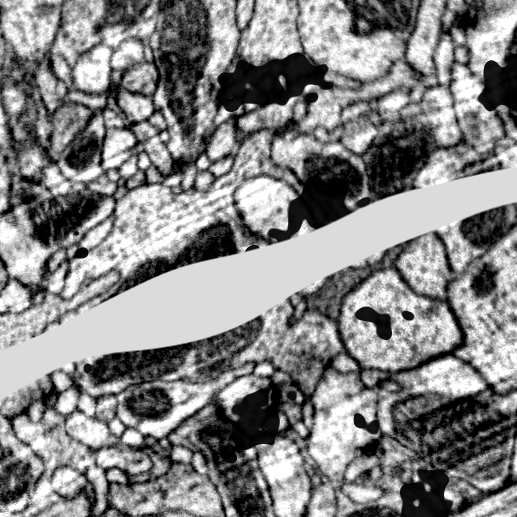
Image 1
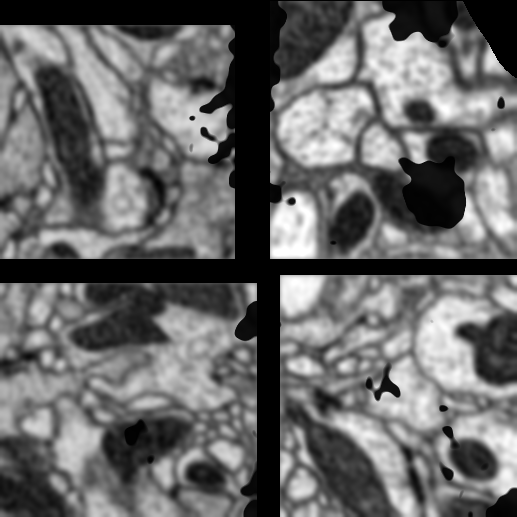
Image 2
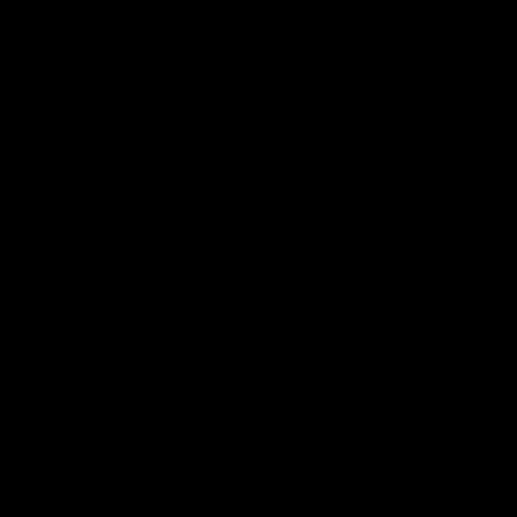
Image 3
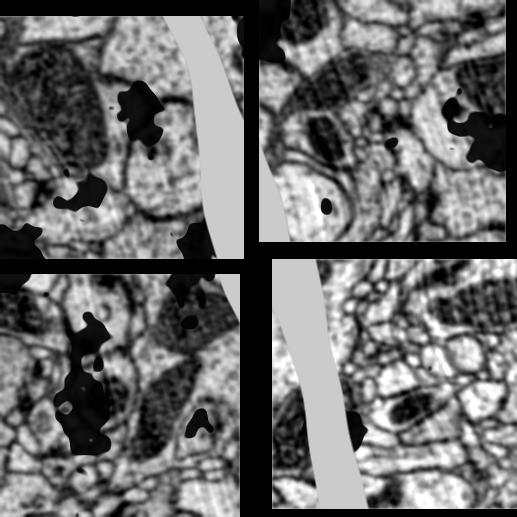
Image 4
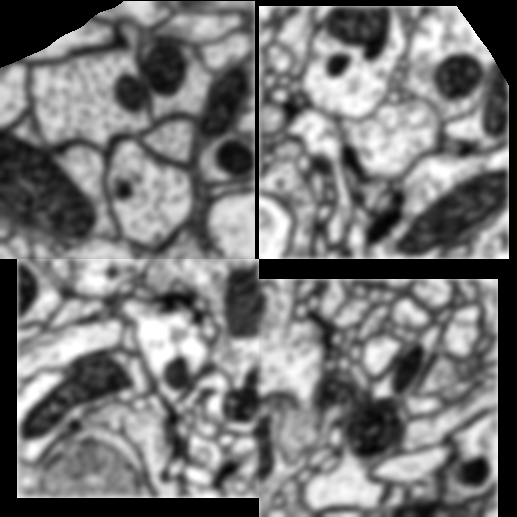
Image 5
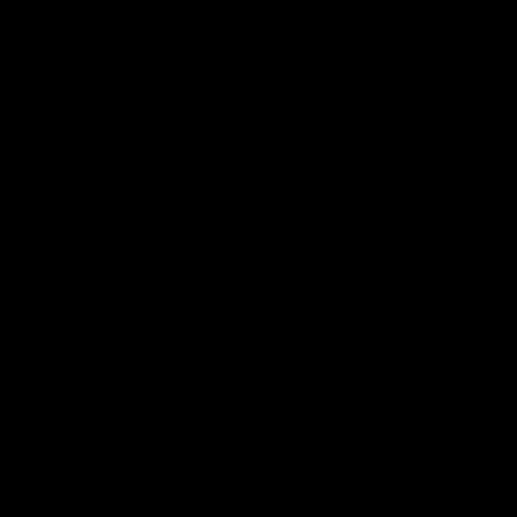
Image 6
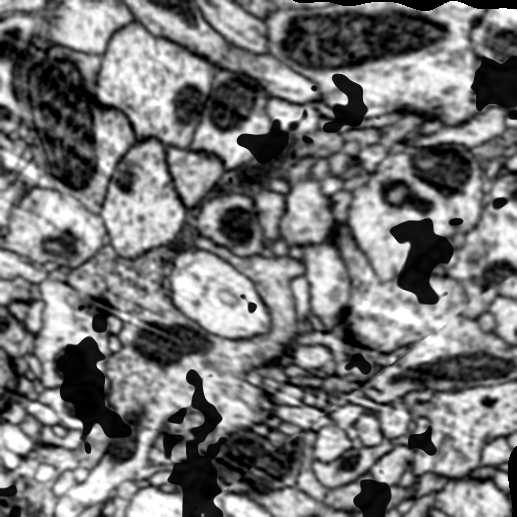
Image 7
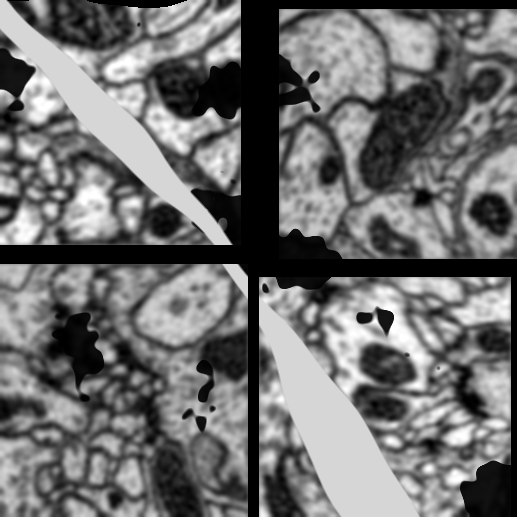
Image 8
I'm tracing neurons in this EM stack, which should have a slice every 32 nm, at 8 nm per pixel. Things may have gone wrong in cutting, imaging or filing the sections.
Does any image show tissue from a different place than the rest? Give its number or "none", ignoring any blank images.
none

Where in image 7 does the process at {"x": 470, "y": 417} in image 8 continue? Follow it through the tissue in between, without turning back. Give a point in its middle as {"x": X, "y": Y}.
{"x": 15, "y": 414}

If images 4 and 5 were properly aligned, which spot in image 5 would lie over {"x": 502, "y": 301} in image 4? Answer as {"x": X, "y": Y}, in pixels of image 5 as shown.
{"x": 454, "y": 213}

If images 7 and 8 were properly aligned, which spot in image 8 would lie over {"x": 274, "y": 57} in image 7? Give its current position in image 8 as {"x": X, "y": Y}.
{"x": 135, "y": 42}

